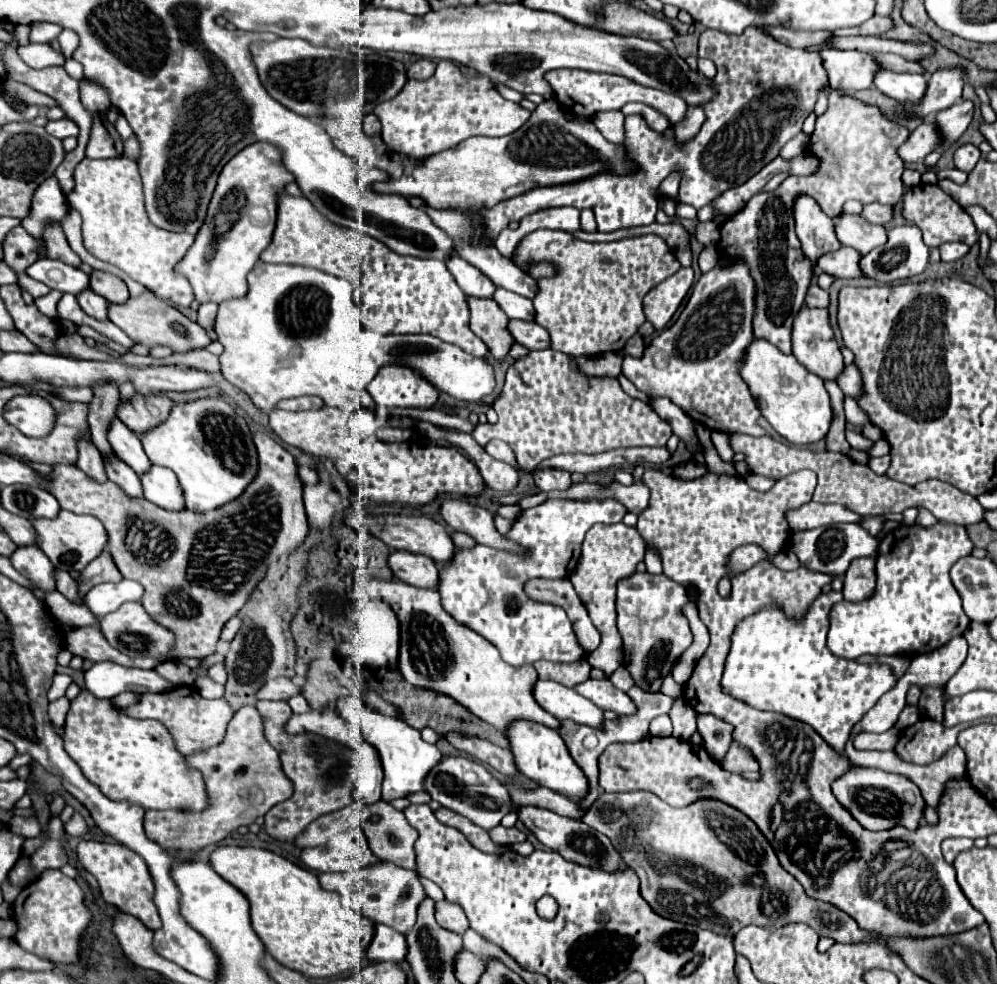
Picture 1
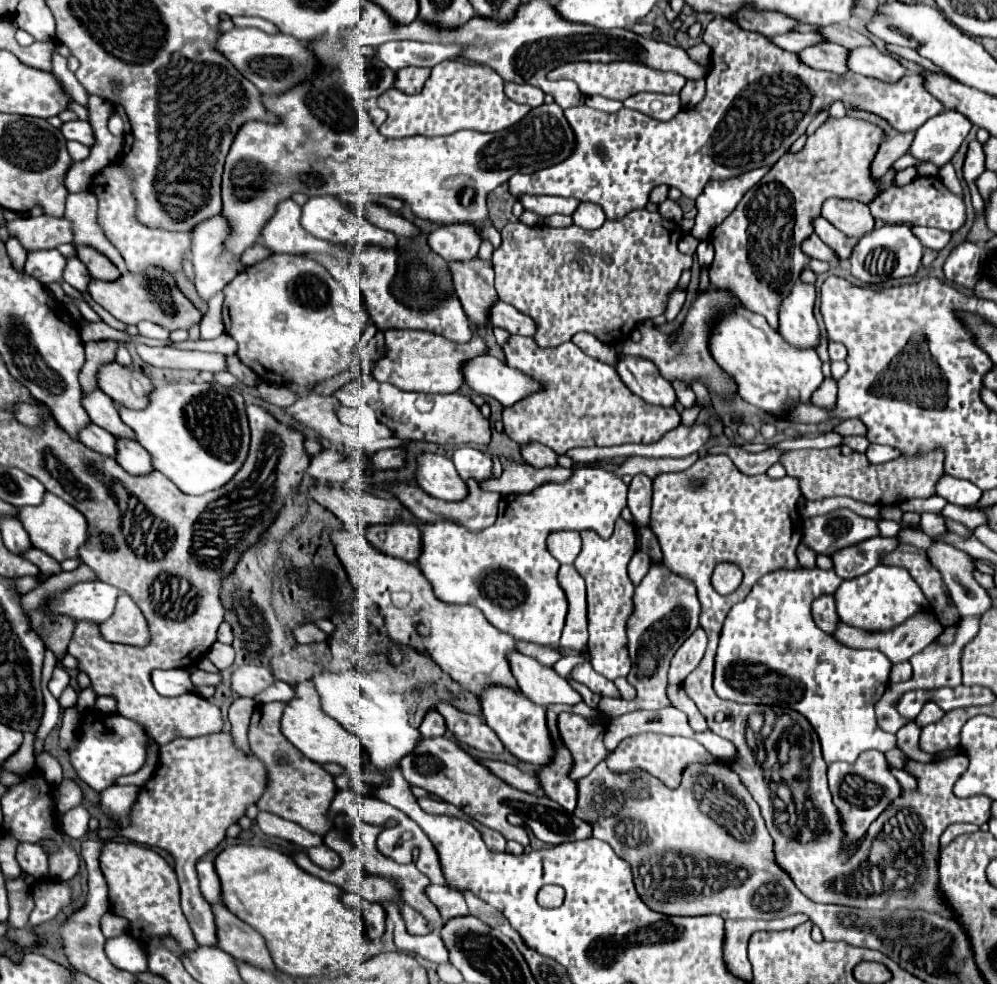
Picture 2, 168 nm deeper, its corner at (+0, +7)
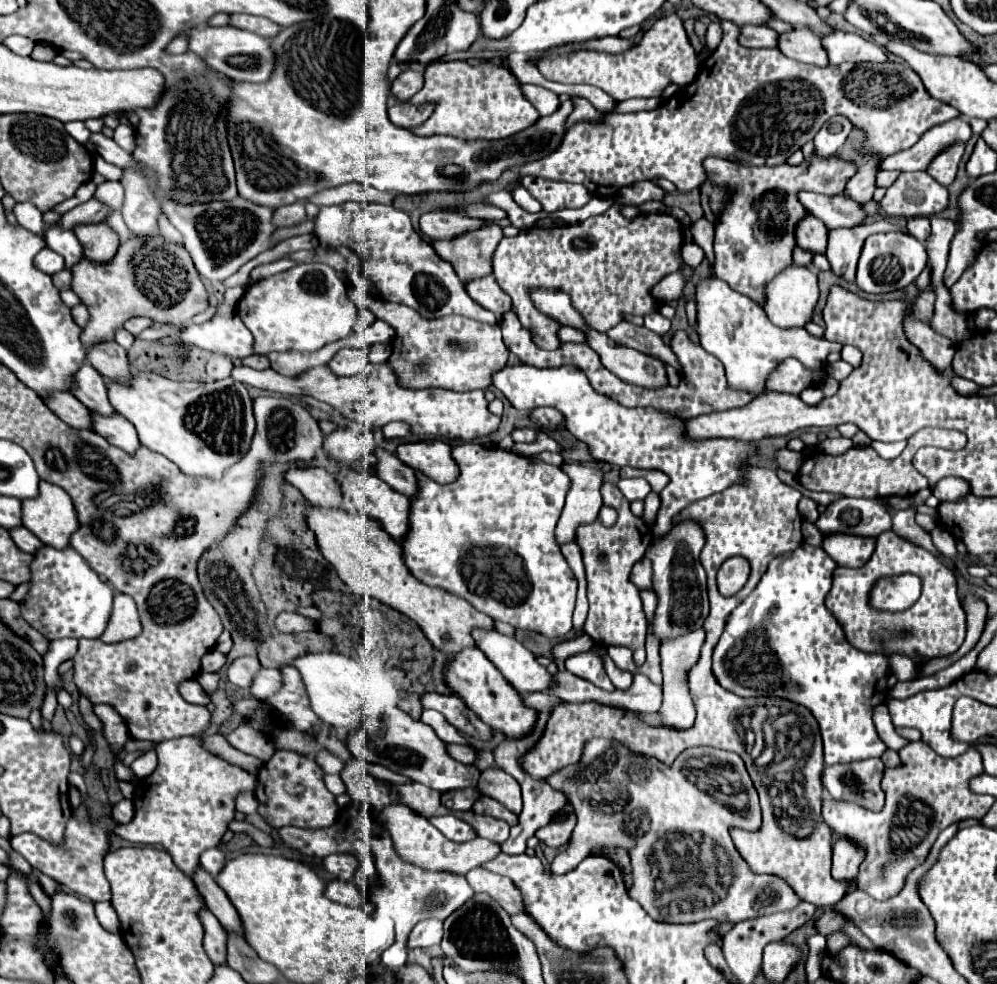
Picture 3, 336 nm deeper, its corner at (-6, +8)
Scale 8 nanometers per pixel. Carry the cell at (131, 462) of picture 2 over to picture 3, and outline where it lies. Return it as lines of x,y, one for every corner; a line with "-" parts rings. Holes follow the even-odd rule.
91,411
91,429
95,433
103,435
111,445
125,449
127,453
135,453
137,445
141,445
133,425
125,417
121,417
119,413
105,417
105,415

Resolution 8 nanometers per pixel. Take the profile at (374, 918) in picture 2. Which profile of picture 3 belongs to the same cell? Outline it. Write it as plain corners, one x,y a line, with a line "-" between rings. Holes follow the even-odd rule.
329,879
325,883
325,895
337,903
343,903
343,905
349,905
349,907
359,907
359,909
365,909
367,913
373,909
363,891
355,885
355,883
347,883
347,881
339,881
339,879

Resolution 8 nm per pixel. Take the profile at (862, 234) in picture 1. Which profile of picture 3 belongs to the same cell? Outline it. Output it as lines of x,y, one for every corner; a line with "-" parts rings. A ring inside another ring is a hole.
801,191
797,197
799,197
801,205
811,215
821,219
829,229
853,227
853,225
859,225
865,217
865,211
855,201
849,201
845,195
829,197
829,195

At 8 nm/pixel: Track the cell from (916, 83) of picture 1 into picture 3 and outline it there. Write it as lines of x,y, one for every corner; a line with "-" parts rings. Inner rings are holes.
833,31
827,35
821,35
821,45
829,57
829,65
841,65
845,61
853,61
853,63
887,61
883,47
879,47
873,41
867,41
855,33

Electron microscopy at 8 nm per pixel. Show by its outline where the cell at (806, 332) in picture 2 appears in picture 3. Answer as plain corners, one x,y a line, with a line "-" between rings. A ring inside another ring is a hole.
789,265
765,285
765,301
761,307
767,313
767,317
779,327
805,327
805,323
811,321
817,299
819,299
819,287
815,269

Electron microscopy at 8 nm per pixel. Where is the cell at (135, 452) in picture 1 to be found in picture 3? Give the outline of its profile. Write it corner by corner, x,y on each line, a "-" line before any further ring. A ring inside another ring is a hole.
83,363
81,369
73,375
73,389
71,389
71,393
91,411
97,411
101,415
115,413
111,409
111,405
109,405
103,377
89,363

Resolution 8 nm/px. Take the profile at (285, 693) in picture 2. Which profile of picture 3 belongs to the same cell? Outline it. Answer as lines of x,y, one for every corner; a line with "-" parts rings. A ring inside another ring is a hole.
259,669
257,675
253,677
253,683
249,687
249,691
261,699
267,701
269,695
273,695
273,689
277,689
277,669

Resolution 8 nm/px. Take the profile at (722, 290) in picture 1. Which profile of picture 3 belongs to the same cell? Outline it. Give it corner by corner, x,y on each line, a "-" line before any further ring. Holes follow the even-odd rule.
660,313
645,315
645,327
657,335
665,335
671,328
671,321

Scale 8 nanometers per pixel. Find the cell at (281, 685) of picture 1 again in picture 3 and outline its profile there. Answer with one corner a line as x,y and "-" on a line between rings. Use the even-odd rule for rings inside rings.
237,657
227,669
227,681
241,689
247,689
257,669
261,669
261,663
257,661
257,657

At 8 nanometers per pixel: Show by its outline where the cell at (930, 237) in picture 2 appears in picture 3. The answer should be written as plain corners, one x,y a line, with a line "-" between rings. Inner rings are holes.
911,217
911,219
907,219
907,229
917,241
925,241
929,237
929,233
931,233
927,217

